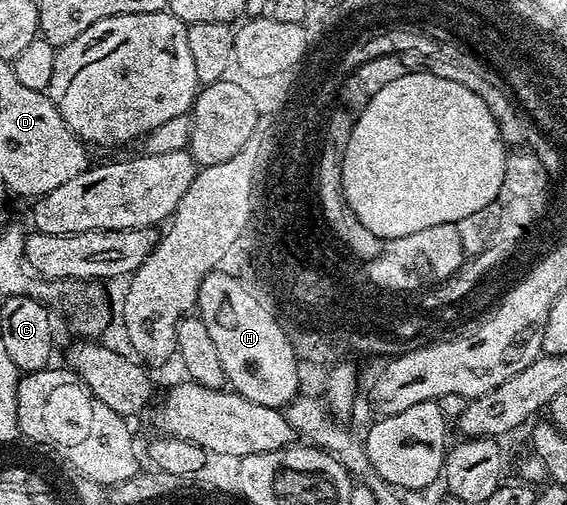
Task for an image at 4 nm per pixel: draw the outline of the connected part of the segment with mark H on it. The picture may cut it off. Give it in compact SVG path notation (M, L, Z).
M210 273L202 280L195 309L206 324L206 332L210 332L210 340L214 340L214 348L218 348L227 385L254 404L283 411L301 393L293 339L288 339L265 303L252 302L236 286L235 273L220 273Z

